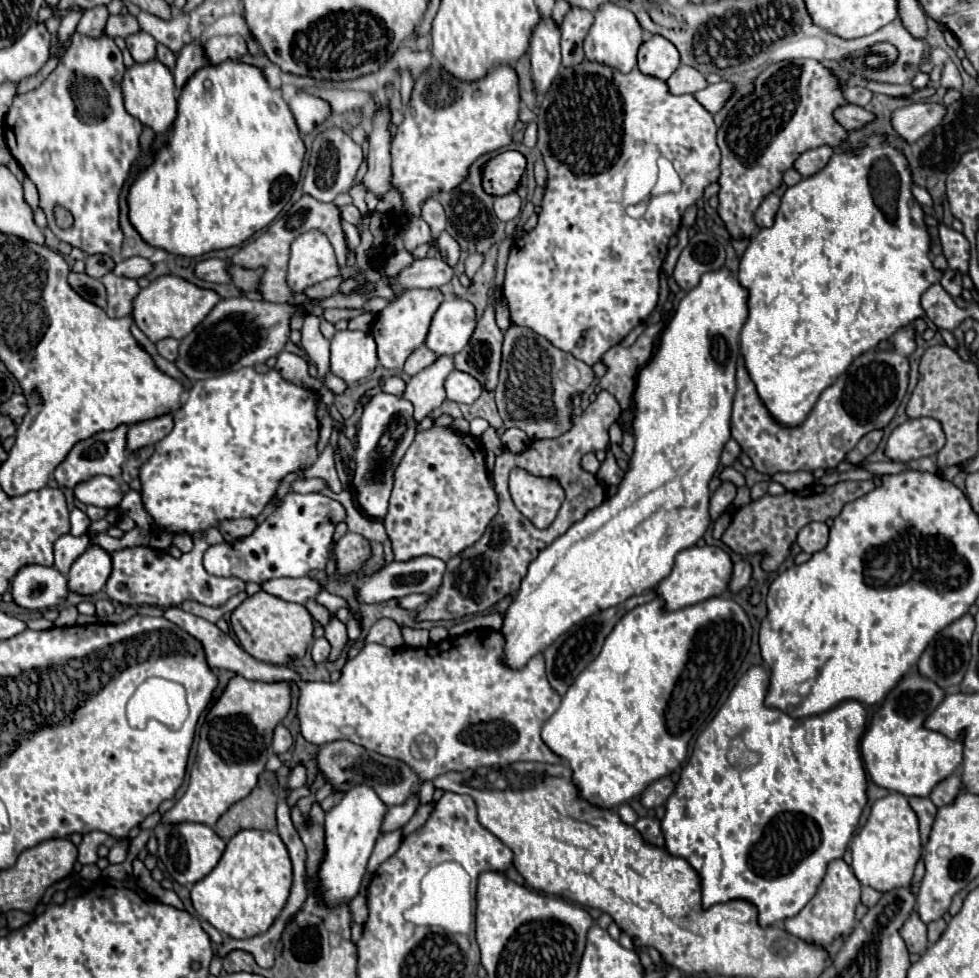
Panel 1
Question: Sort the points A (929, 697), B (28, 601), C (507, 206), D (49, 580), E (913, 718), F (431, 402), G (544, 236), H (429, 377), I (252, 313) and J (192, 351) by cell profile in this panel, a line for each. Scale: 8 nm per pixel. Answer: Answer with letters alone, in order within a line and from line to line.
A E
B D
C
F H
G
I J

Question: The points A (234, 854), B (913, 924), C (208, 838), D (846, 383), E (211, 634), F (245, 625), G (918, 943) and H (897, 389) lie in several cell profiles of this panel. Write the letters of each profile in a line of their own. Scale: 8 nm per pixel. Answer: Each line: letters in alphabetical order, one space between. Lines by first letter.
A
B G
C
D H
E
F

